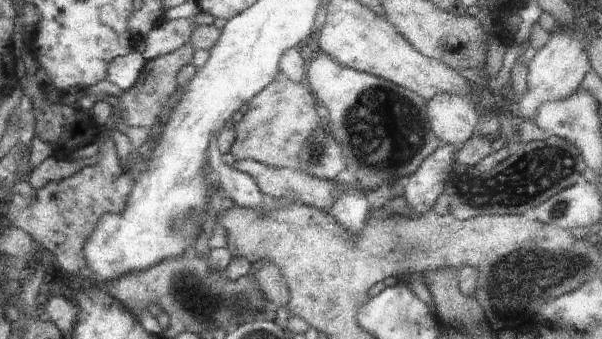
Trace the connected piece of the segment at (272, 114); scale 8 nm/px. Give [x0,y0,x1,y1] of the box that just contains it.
[229,70,321,169]

